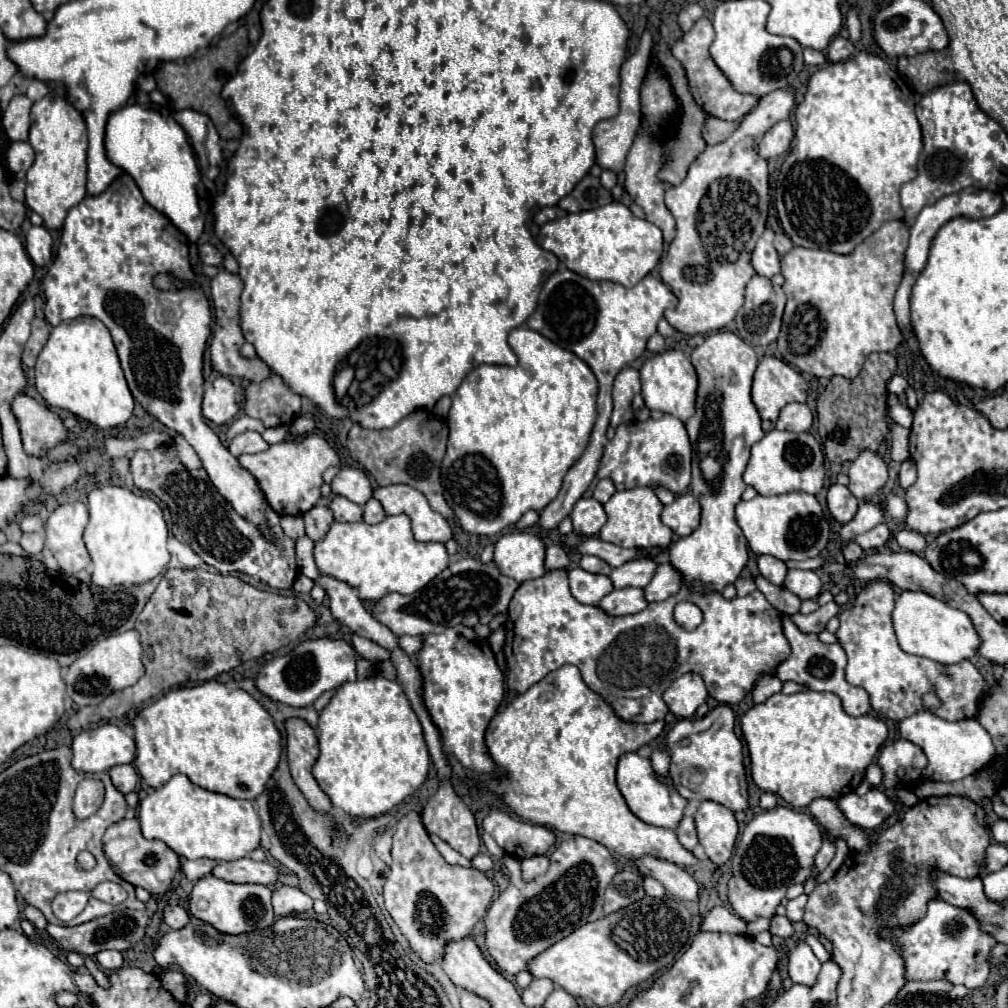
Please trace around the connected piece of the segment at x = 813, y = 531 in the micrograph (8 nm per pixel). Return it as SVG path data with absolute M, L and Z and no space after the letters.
M784 493L774 497L756 495L750 501L740 501L736 505L736 523L744 531L752 553L772 555L780 561L816 557L826 547L830 535L820 503L808 493Z

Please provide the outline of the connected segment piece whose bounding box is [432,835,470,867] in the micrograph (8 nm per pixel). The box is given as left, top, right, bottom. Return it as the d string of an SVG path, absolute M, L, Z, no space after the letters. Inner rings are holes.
M432 835L432 841L434 841L434 845L436 845L436 849L444 855L444 859L448 861L448 863L456 863L456 865L470 865L470 861L466 859L466 857L462 857L458 851L454 851L446 841L442 841L438 835Z

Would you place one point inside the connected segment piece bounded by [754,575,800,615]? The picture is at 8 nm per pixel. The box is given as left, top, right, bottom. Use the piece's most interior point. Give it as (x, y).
(785, 602)

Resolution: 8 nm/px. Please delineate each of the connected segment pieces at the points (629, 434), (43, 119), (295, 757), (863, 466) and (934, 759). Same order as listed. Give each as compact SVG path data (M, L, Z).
M664 415L660 419L646 419L640 423L620 425L616 435L604 447L604 455L592 485L584 491L584 497L592 497L594 485L598 479L608 477L614 481L618 491L632 487L666 487L674 495L682 495L690 485L690 457L692 447L686 433L686 427L680 419L672 415Z
M48 93L32 105L30 141L36 161L26 175L26 205L44 219L46 229L60 229L70 207L86 197L86 125L82 115L62 97Z
M290 717L284 727L286 727L288 765L294 783L316 811L328 813L332 803L312 777L312 765L318 757L318 741L314 729L304 719L298 717Z
M862 449L860 455L850 463L848 477L850 477L850 485L848 485L850 491L858 499L870 499L888 481L886 461L882 459L880 453Z
M916 713L900 723L902 739L912 741L922 747L928 757L928 767L924 769L924 777L930 781L958 781L988 765L996 757L996 749L988 731L976 719L962 719L956 723L944 721L932 713Z

